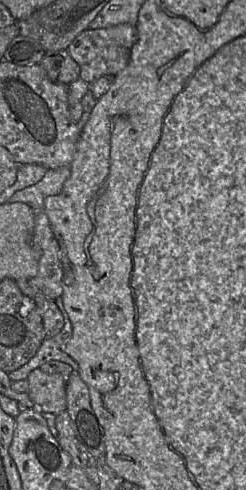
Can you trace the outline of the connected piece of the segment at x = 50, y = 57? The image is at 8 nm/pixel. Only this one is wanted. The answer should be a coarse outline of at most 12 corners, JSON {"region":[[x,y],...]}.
{"region":[[67,49],[46,52],[39,64],[52,82],[69,85],[80,67]]}

